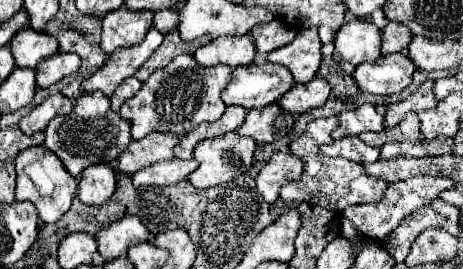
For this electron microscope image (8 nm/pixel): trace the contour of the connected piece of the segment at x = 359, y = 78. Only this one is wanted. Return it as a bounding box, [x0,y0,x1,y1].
[354,52,414,96]

